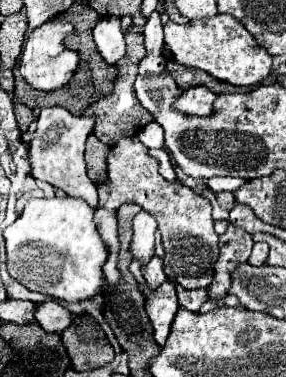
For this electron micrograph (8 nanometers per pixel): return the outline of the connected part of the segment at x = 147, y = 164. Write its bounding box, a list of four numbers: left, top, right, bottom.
[99,136,219,288]

